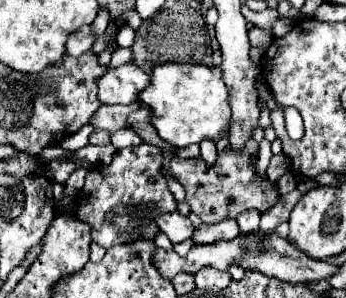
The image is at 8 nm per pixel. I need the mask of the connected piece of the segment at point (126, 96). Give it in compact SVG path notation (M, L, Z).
M133 63L121 65L117 69L107 69L107 73L97 81L99 99L107 105L131 105L139 101L139 91L149 83L149 77Z

